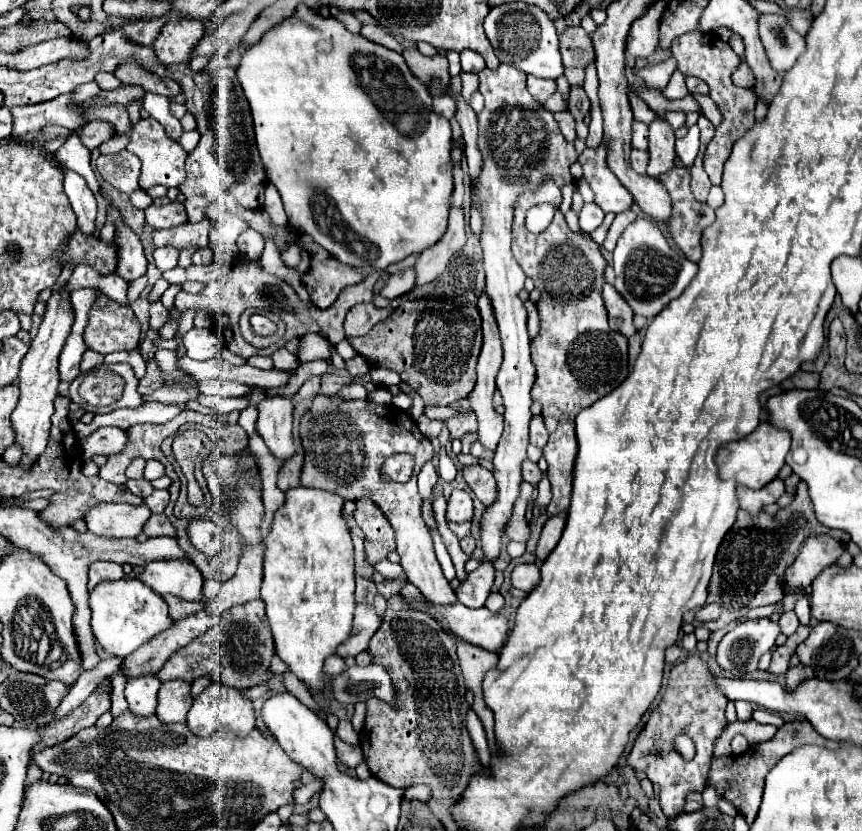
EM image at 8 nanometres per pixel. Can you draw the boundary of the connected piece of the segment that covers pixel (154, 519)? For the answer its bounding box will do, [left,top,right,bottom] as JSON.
[143,513,175,537]

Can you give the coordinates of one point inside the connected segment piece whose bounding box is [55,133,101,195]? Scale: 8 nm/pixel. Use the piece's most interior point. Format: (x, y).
(73, 154)

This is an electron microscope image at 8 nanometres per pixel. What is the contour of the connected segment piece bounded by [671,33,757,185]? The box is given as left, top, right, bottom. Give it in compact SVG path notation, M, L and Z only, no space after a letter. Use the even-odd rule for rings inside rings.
M687 33L687 35L681 35L681 37L677 37L673 41L671 51L673 51L673 57L679 63L679 71L703 79L709 85L709 97L721 109L723 121L715 129L715 137L709 143L707 153L705 153L705 161L703 161L705 163L705 171L707 171L711 183L719 185L721 183L721 175L723 175L723 165L725 165L725 161L731 155L733 143L737 141L737 137L743 137L745 131L755 123L753 113L755 113L757 95L755 95L753 89L735 87L731 83L731 73L739 65L741 57L737 53L733 53L733 49L727 43L723 43L715 33Z

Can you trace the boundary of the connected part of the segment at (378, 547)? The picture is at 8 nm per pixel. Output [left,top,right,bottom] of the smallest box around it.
[353,499,395,565]

